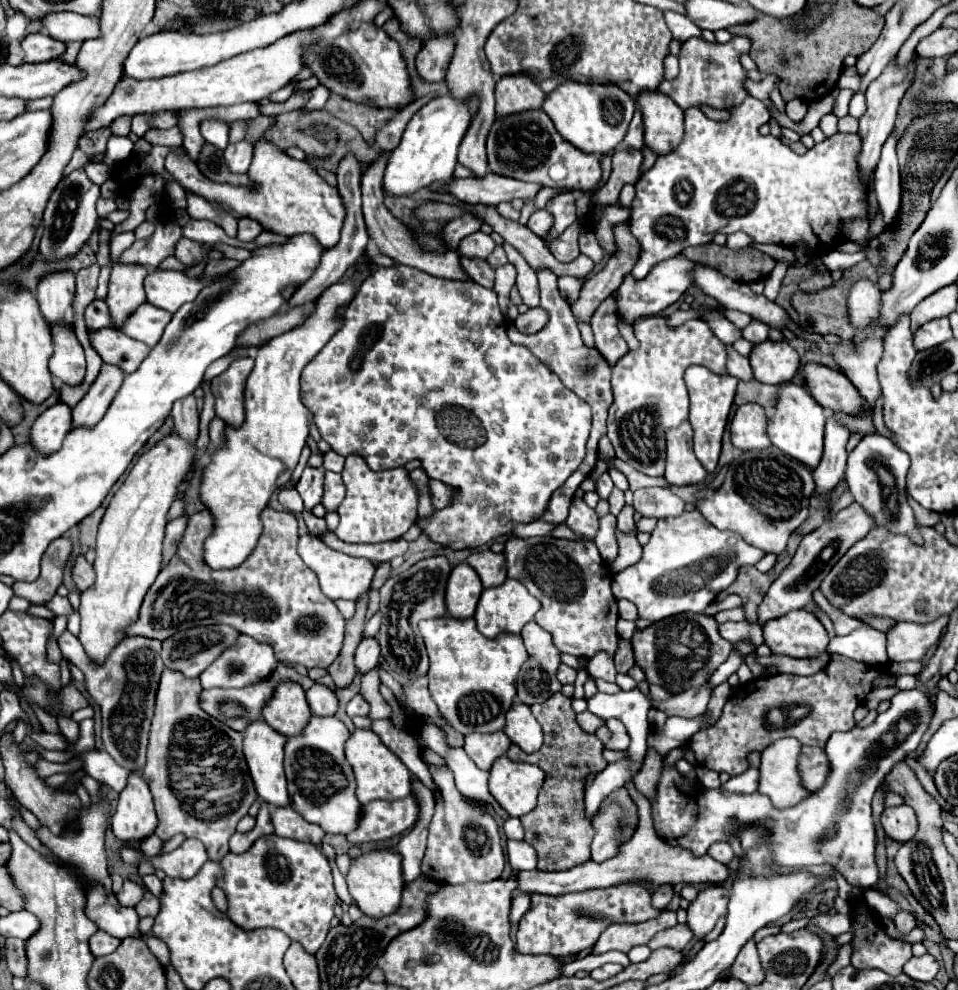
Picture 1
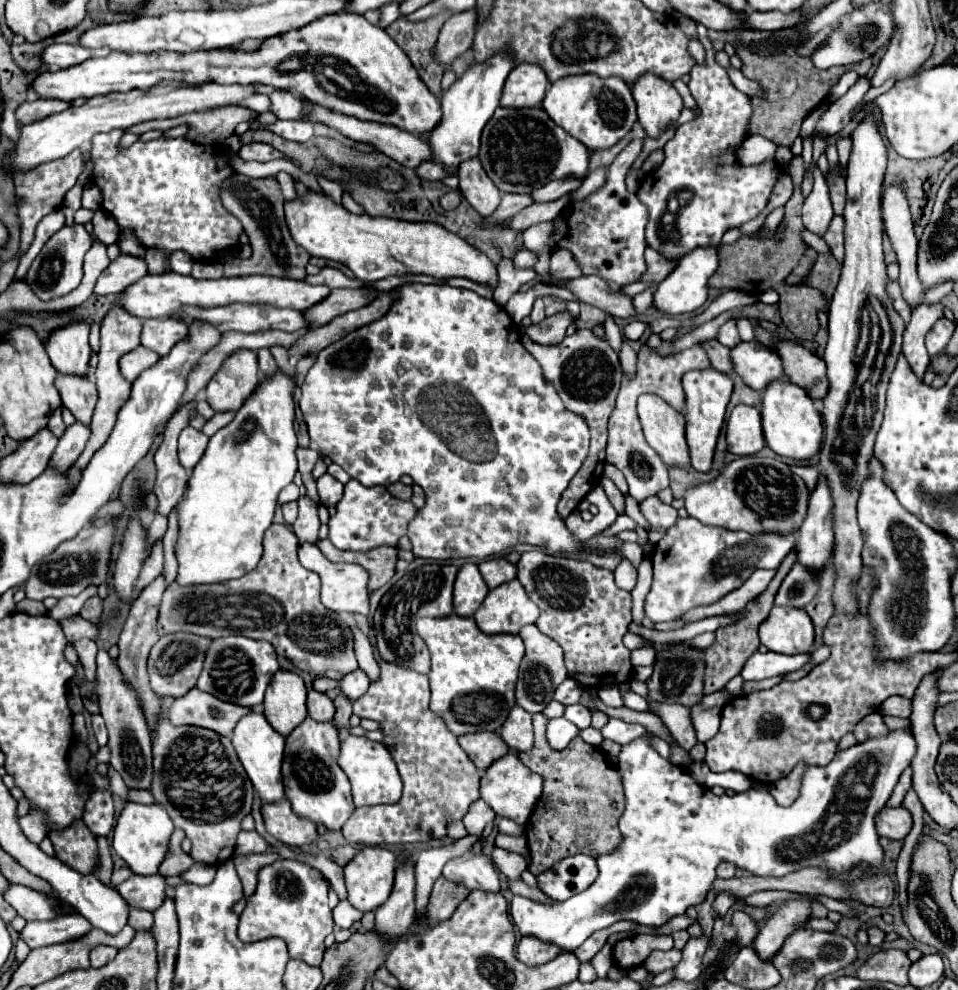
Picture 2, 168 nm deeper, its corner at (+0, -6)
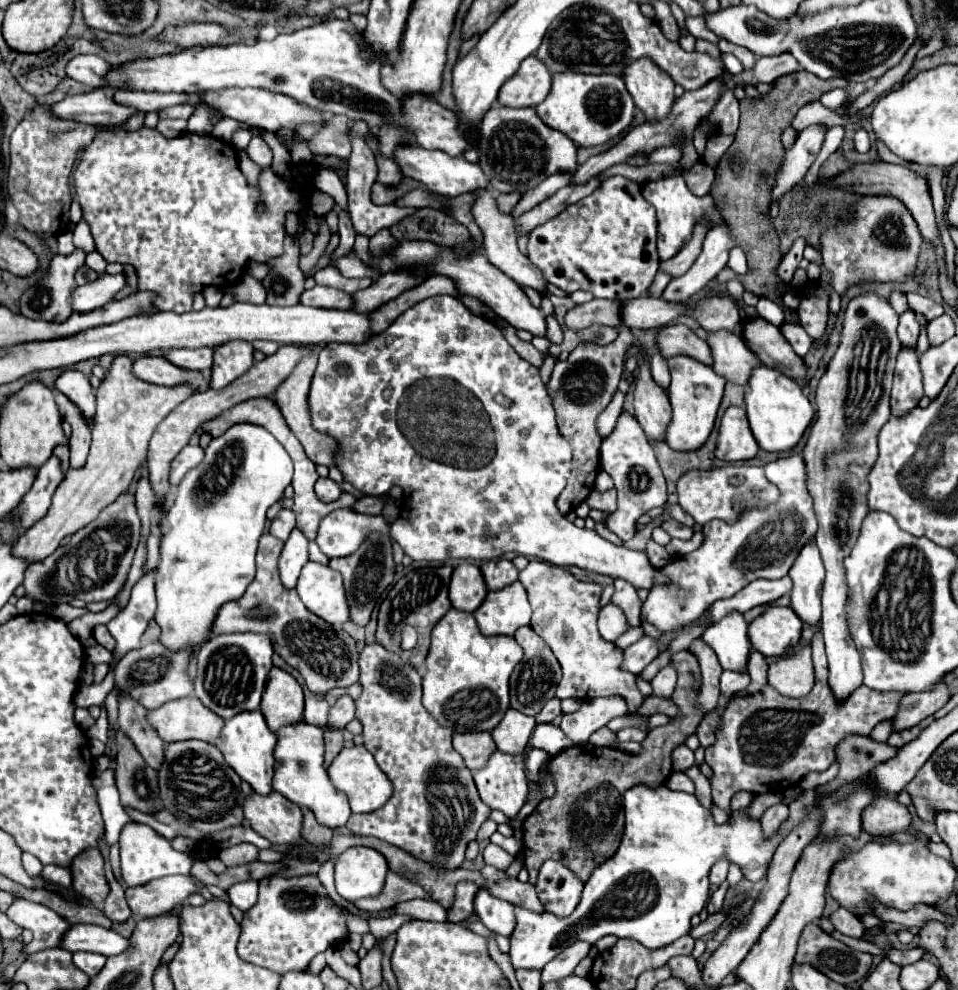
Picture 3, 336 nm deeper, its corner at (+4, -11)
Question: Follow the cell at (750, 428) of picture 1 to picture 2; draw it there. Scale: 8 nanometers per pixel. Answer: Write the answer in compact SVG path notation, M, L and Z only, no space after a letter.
M739 404L727 420L727 446L737 456L757 454L765 446L761 412L753 406Z

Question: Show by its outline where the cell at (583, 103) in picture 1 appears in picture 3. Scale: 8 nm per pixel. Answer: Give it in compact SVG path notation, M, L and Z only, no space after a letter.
M553 73L553 87L543 103L537 107L541 121L565 133L579 147L603 145L623 133L633 119L633 99L625 89L621 75L585 75L585 73Z

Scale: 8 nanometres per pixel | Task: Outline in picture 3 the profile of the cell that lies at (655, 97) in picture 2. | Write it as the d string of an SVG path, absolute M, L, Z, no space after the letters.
M635 59L635 63L625 67L623 79L635 105L647 115L647 121L661 121L671 113L675 83L653 63L653 59Z

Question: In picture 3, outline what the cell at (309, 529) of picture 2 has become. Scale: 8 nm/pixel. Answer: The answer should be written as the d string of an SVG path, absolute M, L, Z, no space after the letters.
M293 529L291 537L285 541L285 547L279 557L279 575L285 589L293 589L297 585L301 569L309 561L307 545L309 541L299 529Z

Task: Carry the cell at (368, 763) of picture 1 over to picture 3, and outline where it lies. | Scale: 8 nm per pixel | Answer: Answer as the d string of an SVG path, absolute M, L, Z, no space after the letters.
M365 747L343 749L329 767L329 779L337 791L343 791L347 795L353 813L371 813L371 811L383 807L393 793L391 781L387 779L387 775L383 775L383 771L377 767L373 755Z

